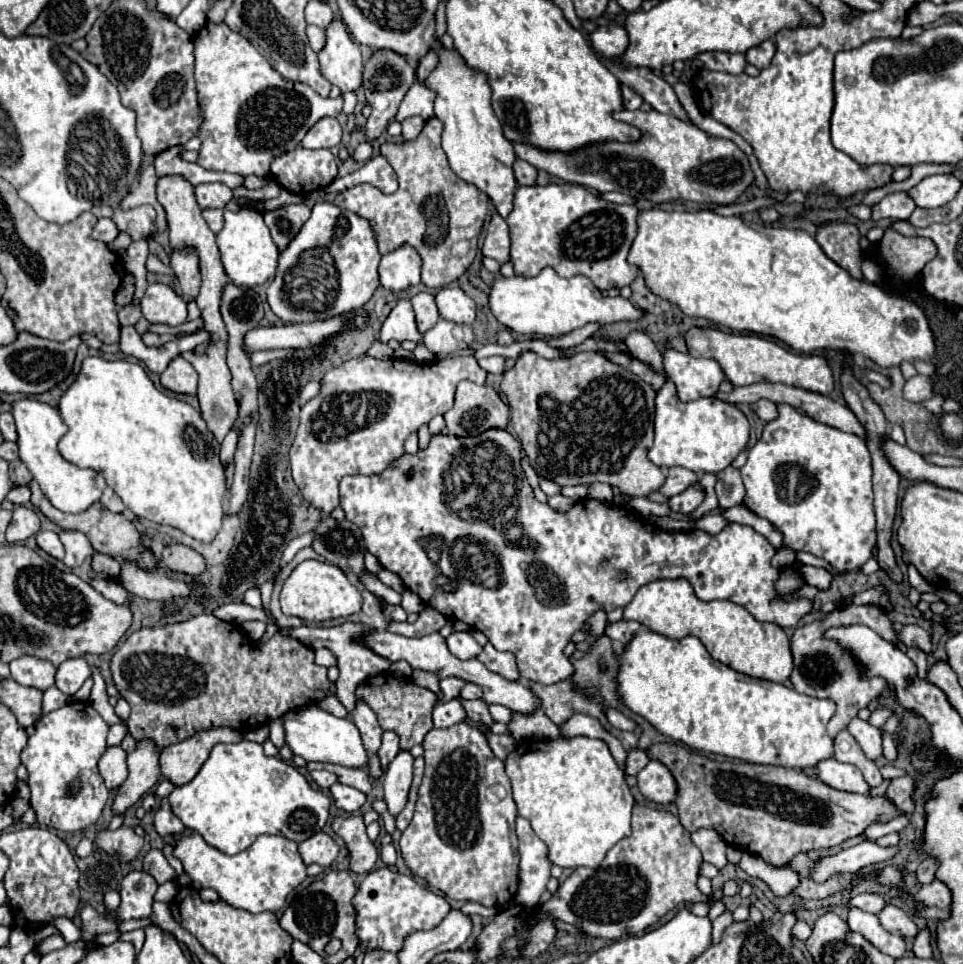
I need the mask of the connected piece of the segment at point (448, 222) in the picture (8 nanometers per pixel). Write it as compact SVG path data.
M437 117L427 119L417 139L405 143L383 143L380 153L399 177L399 189L393 195L381 193L373 185L357 185L337 193L335 205L369 221L375 231L379 253L387 255L403 243L413 245L423 257L421 281L439 289L455 281L473 263L483 221L487 217L489 197L475 185L459 179L441 149L443 123Z

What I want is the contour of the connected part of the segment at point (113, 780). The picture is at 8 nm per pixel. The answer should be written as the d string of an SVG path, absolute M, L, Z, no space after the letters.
M117 745L117 747L107 747L99 761L99 773L107 785L107 789L117 789L125 779L127 779L127 763L125 763L127 753Z

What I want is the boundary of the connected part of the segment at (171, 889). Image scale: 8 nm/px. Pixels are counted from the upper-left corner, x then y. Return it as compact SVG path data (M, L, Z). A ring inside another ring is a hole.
M167 881L167 883L159 885L159 889L157 889L157 893L155 893L155 901L165 901L165 903L169 903L169 901L175 897L175 893L177 893L177 887Z

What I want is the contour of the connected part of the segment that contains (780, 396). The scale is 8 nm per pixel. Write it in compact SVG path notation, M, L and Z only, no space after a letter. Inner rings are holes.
M753 383L753 385L747 385L747 387L735 387L731 393L721 393L719 391L719 393L715 393L715 397L725 401L725 403L755 403L759 399L769 399L773 403L789 403L791 407L803 411L805 415L809 415L815 421L821 421L825 425L841 429L845 433L855 433L855 435L863 437L863 425L859 425L859 421L851 413L851 409L847 409L845 405L833 401L827 395L811 393L811 391L805 391L805 389L799 389L799 387L787 387L787 385L781 385L781 383Z

